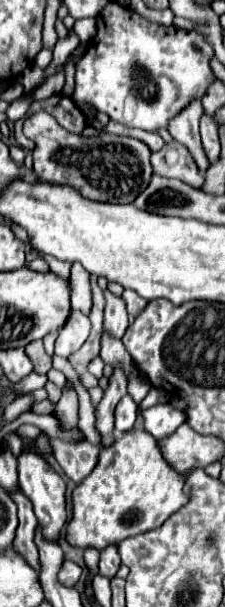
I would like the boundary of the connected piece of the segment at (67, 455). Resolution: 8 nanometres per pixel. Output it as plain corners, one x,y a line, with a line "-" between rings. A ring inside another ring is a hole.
51,438
51,444
55,446
55,460
59,462
63,472
75,484
79,484
85,476
89,476
91,470
95,468
95,464
97,464
99,448
93,446
87,440
71,444
71,442
63,442
63,440
57,440
57,438

